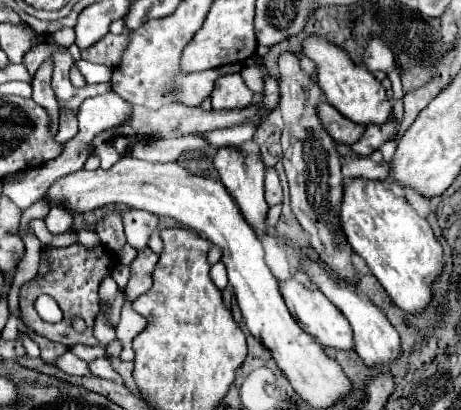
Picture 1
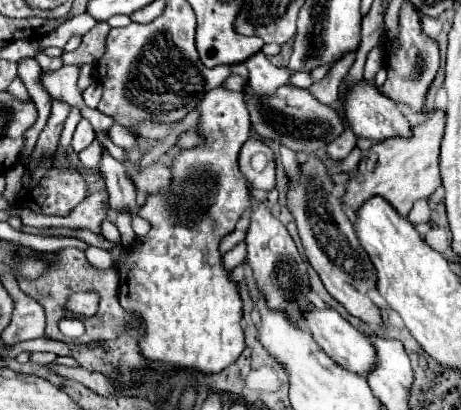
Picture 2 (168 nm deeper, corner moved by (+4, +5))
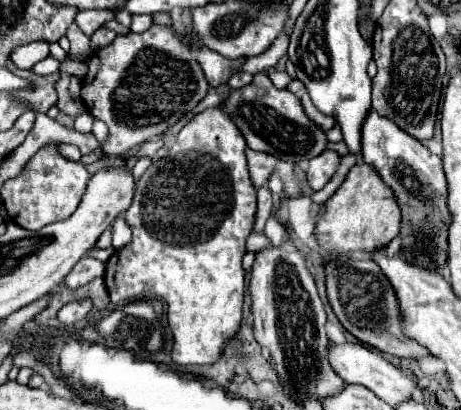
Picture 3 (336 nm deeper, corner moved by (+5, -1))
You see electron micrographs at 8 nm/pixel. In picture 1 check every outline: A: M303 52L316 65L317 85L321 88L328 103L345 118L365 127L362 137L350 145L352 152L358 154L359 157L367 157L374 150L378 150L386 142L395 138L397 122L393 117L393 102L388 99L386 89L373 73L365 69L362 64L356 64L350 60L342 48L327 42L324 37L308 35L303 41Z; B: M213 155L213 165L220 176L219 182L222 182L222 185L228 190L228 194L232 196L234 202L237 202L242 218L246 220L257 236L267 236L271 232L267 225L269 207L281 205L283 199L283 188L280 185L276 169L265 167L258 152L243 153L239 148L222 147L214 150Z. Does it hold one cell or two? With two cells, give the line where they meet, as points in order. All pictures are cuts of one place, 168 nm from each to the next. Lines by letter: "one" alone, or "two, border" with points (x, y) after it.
A: two, border (392, 115), (388, 122), (371, 124), (365, 127)
B: two, border (265, 167), (264, 198), (269, 206)

